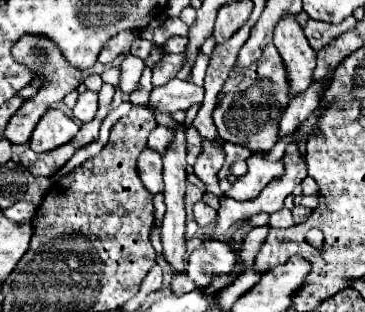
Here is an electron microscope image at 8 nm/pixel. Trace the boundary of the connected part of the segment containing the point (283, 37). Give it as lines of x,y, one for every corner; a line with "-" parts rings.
286,16
278,22
274,30
274,46
284,60
284,68
288,68
288,96
294,98
312,82
316,52
310,48
294,16

